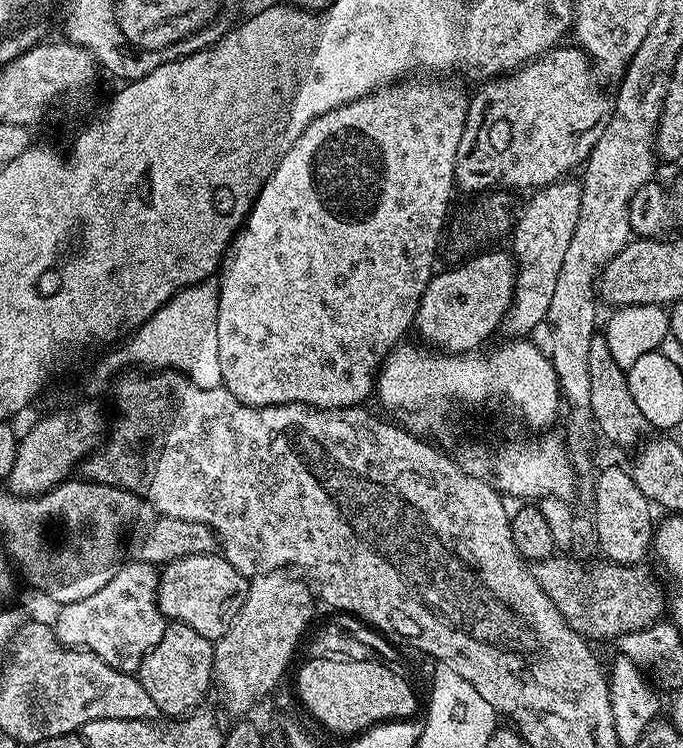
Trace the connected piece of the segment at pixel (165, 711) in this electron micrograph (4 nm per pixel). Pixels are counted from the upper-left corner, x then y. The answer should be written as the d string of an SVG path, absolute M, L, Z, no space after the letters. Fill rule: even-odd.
M172 622L167 625L162 639L154 650L142 658L138 679L142 690L150 694L150 702L158 706L161 714L168 718L183 718L199 709L208 692L213 687L212 654L213 641L186 624Z

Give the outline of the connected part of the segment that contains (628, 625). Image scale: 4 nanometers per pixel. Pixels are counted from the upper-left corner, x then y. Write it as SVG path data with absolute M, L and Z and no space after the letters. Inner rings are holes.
M553 554L533 563L533 576L558 607L569 626L590 642L619 640L628 633L652 627L666 610L666 592L644 568L645 565L614 564L612 561L588 568L566 554Z

